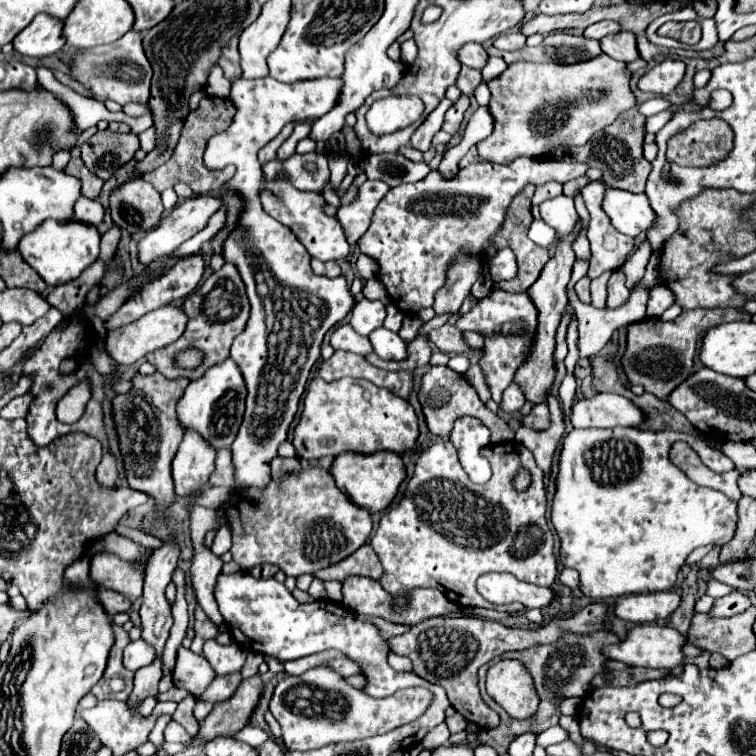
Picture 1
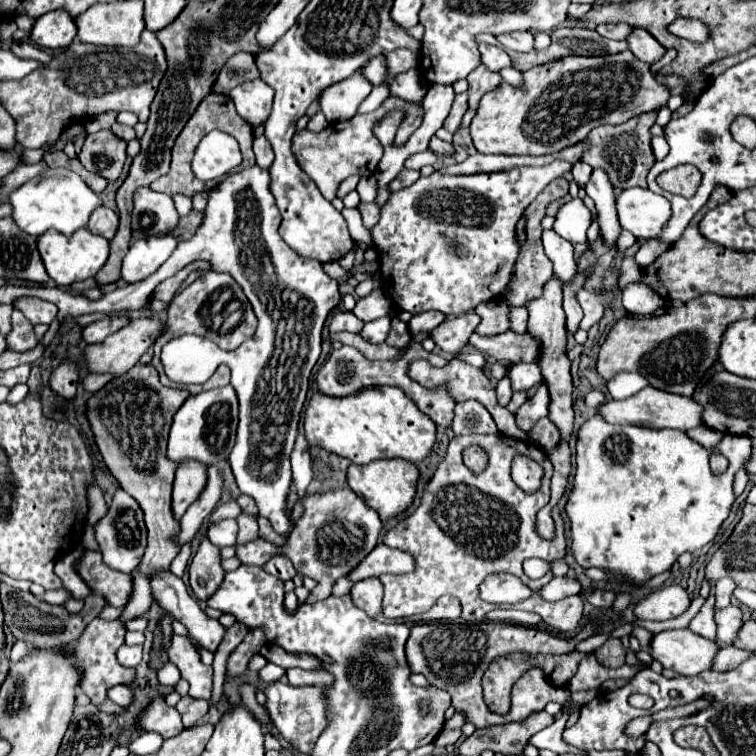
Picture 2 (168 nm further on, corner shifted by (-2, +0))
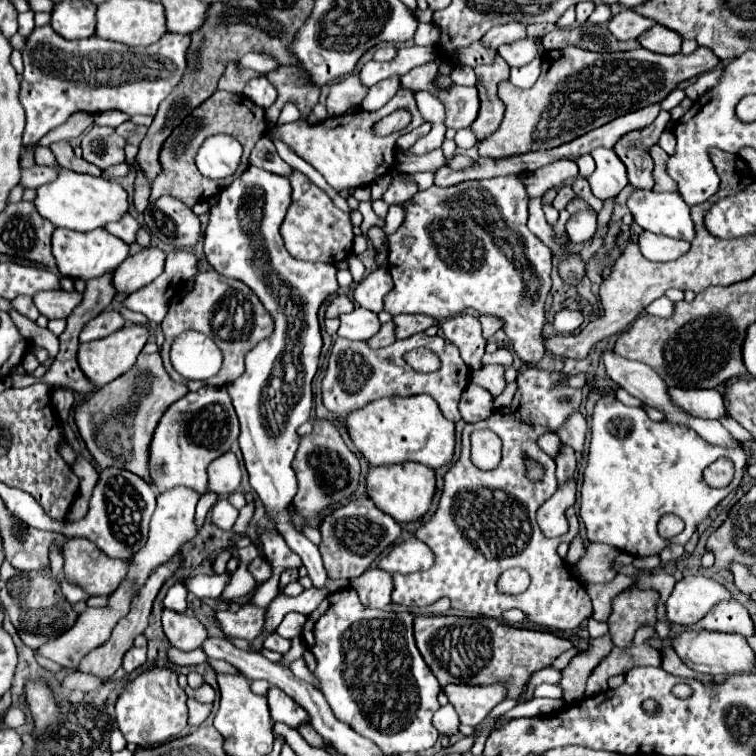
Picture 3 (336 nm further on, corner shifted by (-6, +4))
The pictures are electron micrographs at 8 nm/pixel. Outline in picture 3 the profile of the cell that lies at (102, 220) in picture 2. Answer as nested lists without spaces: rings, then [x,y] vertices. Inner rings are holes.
[[[127,213],[127,215],[123,215],[123,219],[119,219],[119,221],[115,221],[115,223],[107,223],[105,229],[107,229],[111,235],[123,239],[127,245],[131,245],[131,243],[135,241],[135,233],[139,231],[139,223]]]

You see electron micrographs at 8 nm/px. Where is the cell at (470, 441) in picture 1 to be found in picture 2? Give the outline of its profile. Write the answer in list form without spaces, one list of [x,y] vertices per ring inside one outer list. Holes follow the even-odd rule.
[[[461,401],[455,405],[455,419],[451,423],[455,435],[471,433],[495,433],[495,421],[479,401]]]

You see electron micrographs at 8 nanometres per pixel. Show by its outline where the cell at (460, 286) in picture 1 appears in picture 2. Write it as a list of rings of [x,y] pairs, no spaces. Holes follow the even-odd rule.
[[[437,311],[421,313],[421,315],[413,315],[411,321],[407,323],[407,327],[409,327],[409,333],[415,337],[419,333],[431,333],[439,323],[443,323],[443,319],[445,319],[445,315],[437,313]]]

